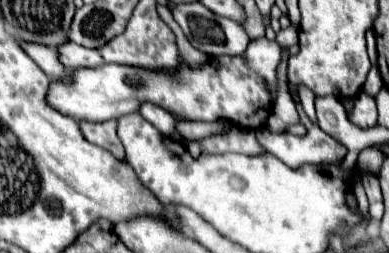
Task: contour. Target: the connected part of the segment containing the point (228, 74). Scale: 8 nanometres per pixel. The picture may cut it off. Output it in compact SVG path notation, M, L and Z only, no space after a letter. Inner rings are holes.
M259 38L249 44L243 58L239 56L215 56L203 68L191 70L181 64L177 74L151 72L143 68L103 64L99 68L79 68L69 74L67 80L51 80L47 90L47 102L55 110L75 120L103 122L137 112L141 102L153 102L169 108L185 120L229 120L241 128L263 128L271 112L277 84L275 70L281 60L281 48L277 42Z

